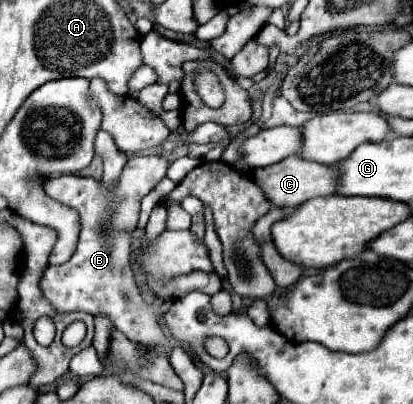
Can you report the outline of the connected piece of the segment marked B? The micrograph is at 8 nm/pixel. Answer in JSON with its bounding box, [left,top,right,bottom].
[39,155,171,355]

